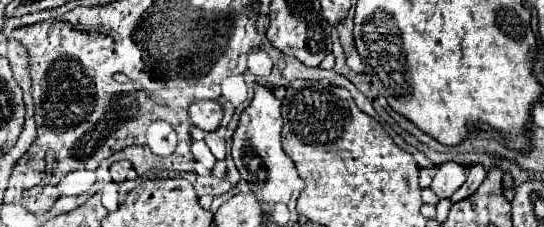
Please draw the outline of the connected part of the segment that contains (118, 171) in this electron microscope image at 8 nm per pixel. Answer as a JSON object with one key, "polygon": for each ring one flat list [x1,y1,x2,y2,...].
{"polygon":[[117,161,117,163,113,163,111,165,111,179,113,181,125,181,125,179,129,179,133,173,131,173,131,163,129,161]]}

